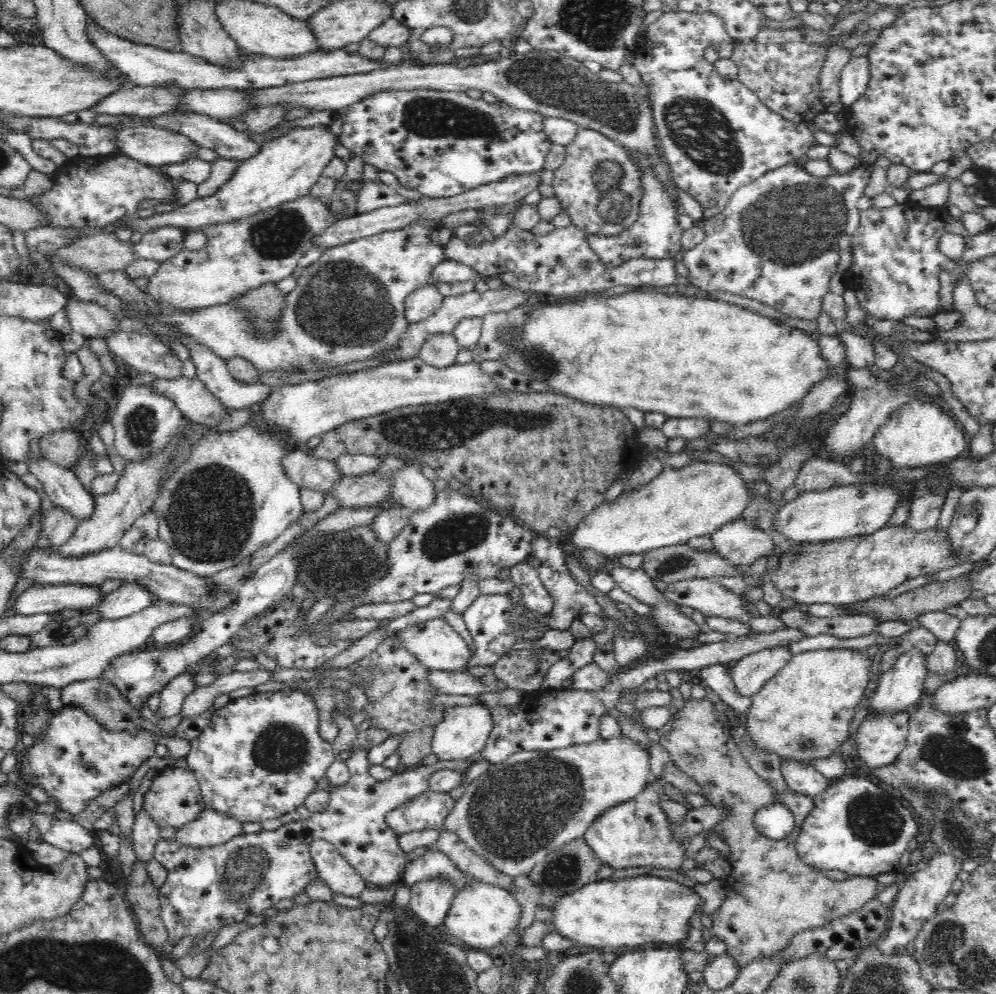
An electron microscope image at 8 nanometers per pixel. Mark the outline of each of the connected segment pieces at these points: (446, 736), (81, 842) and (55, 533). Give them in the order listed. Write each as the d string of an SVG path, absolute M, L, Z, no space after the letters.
M484 703L451 708L446 718L434 727L432 752L443 762L456 762L470 758L484 750L491 728L492 720L489 718L488 707Z
M34 813L31 821L40 832L45 848L52 845L71 853L79 853L94 844L91 832L67 817Z
M55 505L45 518L44 532L55 549L62 547L72 539L79 524L79 520L74 515L64 511L58 505Z

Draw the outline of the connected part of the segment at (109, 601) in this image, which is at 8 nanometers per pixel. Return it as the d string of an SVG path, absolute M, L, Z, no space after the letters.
M121 580L120 586L106 593L94 611L100 614L102 619L126 618L149 608L153 598L148 588L140 586L140 583Z

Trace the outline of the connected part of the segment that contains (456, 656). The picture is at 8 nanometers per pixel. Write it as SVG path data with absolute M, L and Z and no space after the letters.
M444 617L416 623L398 633L406 645L428 669L462 671L470 660L468 645Z

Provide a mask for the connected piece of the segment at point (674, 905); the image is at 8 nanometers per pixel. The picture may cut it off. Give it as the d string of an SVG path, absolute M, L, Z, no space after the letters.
M651 874L616 880L600 879L586 883L578 891L571 892L570 895L559 896L557 901L549 905L553 911L546 920L551 921L553 930L556 930L558 934L578 945L590 948L598 946L598 950L601 951L604 946L634 946L638 949L638 946L652 944L652 942L676 944L676 942L684 940L686 932L688 932L688 920L694 912L698 912L700 902L702 902L702 898L689 886Z

